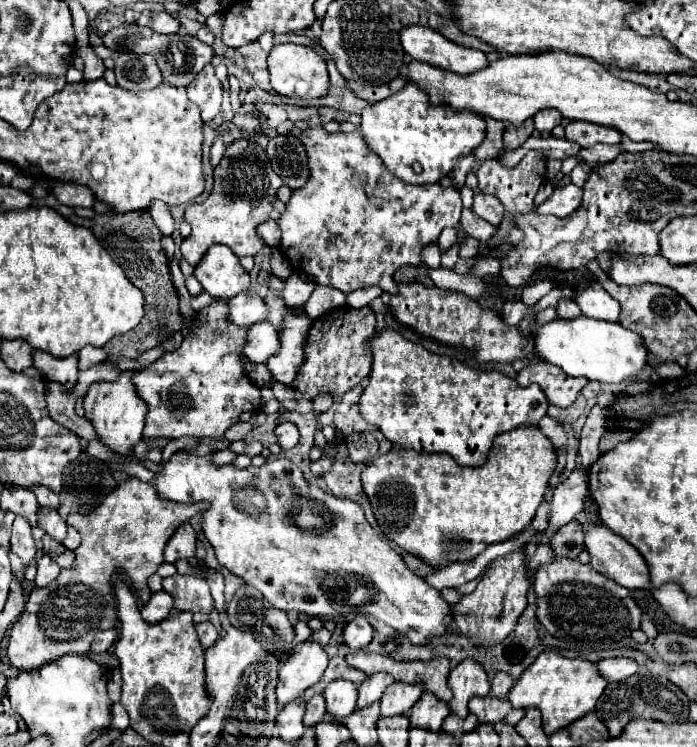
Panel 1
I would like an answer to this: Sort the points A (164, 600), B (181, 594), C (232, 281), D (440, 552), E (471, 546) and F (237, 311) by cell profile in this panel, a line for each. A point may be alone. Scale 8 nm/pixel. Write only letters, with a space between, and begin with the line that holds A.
A
B
C
D E
F

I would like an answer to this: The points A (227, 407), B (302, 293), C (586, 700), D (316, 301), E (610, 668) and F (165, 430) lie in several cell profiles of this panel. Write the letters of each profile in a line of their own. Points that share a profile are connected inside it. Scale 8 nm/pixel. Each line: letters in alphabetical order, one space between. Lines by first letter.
A F
B
C
D
E

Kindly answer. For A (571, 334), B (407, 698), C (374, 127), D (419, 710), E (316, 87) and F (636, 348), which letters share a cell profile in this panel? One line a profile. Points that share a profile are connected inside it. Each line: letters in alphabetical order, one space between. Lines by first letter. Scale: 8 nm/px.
A F
B
C
D
E

